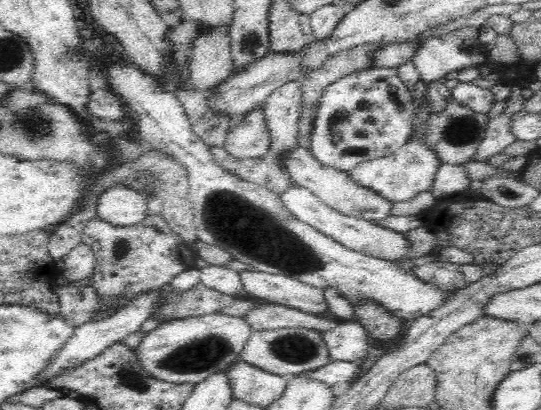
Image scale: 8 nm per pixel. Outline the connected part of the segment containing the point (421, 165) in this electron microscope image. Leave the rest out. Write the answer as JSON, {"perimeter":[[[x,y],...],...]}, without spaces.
{"perimeter":[[[427,94],[423,97],[421,107],[417,109],[412,118],[412,135],[407,143],[403,144],[399,151],[385,156],[384,158],[372,159],[361,163],[358,167],[350,169],[349,176],[355,183],[371,189],[379,194],[381,198],[388,201],[401,202],[409,201],[423,193],[423,191],[432,191],[435,175],[441,167],[441,161],[438,155],[431,151],[422,141],[424,140],[424,129],[427,125],[427,118],[433,113],[430,106],[430,100]]]}

